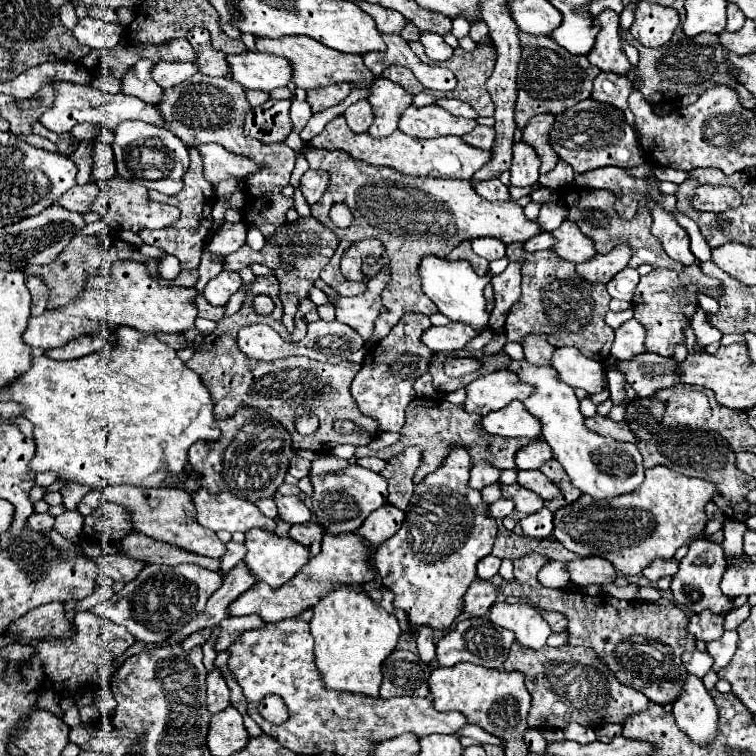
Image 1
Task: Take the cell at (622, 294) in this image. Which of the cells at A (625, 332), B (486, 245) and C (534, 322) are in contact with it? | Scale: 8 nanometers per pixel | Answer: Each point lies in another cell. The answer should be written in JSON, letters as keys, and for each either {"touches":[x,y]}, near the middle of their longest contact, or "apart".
{"A":"apart","B":"apart","C":{"touches":[607,292]}}

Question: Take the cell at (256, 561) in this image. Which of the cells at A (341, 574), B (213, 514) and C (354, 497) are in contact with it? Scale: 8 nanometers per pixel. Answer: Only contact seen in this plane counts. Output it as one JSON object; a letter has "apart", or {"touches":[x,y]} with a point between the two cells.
{"A":{"touches":[286,581]},"B":{"touches":[259,527]},"C":"apart"}

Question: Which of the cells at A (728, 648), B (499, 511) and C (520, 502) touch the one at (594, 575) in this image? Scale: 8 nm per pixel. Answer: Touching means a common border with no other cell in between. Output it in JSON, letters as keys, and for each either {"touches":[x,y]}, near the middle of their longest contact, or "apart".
{"A":"apart","B":"apart","C":"apart"}

